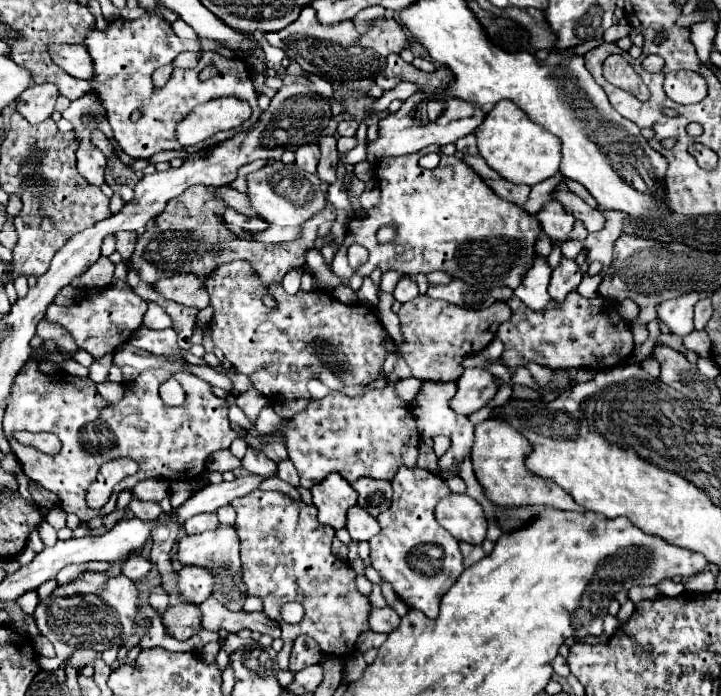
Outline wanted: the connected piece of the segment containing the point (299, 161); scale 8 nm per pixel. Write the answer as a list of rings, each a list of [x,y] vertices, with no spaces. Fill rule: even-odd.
[[[315,142],[311,144],[301,144],[297,150],[295,150],[295,164],[309,172],[309,174],[315,174],[317,170],[317,162],[319,162],[319,148]]]

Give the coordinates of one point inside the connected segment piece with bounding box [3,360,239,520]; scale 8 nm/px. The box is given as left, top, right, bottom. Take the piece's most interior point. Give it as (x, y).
(173, 443)

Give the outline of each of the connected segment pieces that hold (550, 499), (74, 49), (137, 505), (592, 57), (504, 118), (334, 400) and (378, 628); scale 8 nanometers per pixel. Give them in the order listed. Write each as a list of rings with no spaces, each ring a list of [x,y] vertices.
[[[485,420],[475,426],[475,442],[473,442],[473,468],[475,476],[487,492],[487,498],[499,506],[553,506],[557,510],[577,510],[585,512],[575,500],[553,480],[545,480],[541,476],[533,476],[525,468],[525,456],[529,454],[529,440],[521,436],[511,424],[503,420]]]
[[[49,44],[47,52],[51,60],[61,66],[69,76],[81,78],[81,80],[91,80],[93,78],[93,62],[91,56],[85,48],[85,44]]]
[[[133,496],[131,500],[133,500],[133,502],[129,504],[129,508],[135,512],[135,516],[137,516],[137,518],[141,518],[141,520],[145,520],[145,522],[155,520],[155,518],[163,512],[163,510],[161,510],[161,504],[159,504],[159,502],[155,502],[155,500],[145,502],[145,500],[139,500],[137,496]]]
[[[603,44],[603,46],[593,48],[593,50],[589,50],[589,52],[585,54],[585,66],[587,66],[587,70],[593,74],[595,80],[603,78],[603,76],[601,76],[601,64],[603,64],[603,60],[605,60],[609,54],[621,54],[621,50],[619,50],[615,44]]]
[[[503,100],[499,102],[487,116],[487,120],[477,128],[477,150],[489,164],[489,168],[495,168],[501,178],[513,182],[513,184],[537,184],[543,182],[559,172],[561,162],[561,140],[557,136],[551,136],[541,126],[531,122],[527,114],[513,106],[513,102]]]
[[[397,378],[389,380],[387,388],[383,390],[369,390],[367,394],[355,398],[349,398],[343,392],[331,392],[321,400],[311,400],[307,408],[295,414],[291,420],[281,420],[273,410],[273,432],[283,432],[287,440],[289,460],[295,464],[303,488],[311,490],[313,484],[319,484],[331,472],[339,472],[347,482],[355,482],[357,478],[363,476],[393,480],[397,468],[415,466],[419,454],[417,446],[421,442],[421,436],[415,426],[415,418],[409,412],[409,406],[395,394],[395,382]]]
[[[389,606],[385,608],[373,608],[371,614],[369,614],[369,626],[373,632],[393,632],[397,626],[399,626],[401,618],[397,616],[397,612]]]

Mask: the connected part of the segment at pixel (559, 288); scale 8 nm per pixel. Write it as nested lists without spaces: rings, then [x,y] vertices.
[[[561,258],[559,266],[553,270],[553,276],[551,276],[551,284],[549,284],[549,294],[553,300],[557,302],[563,302],[565,296],[579,286],[581,282],[581,268],[575,260],[569,260],[569,258]]]

